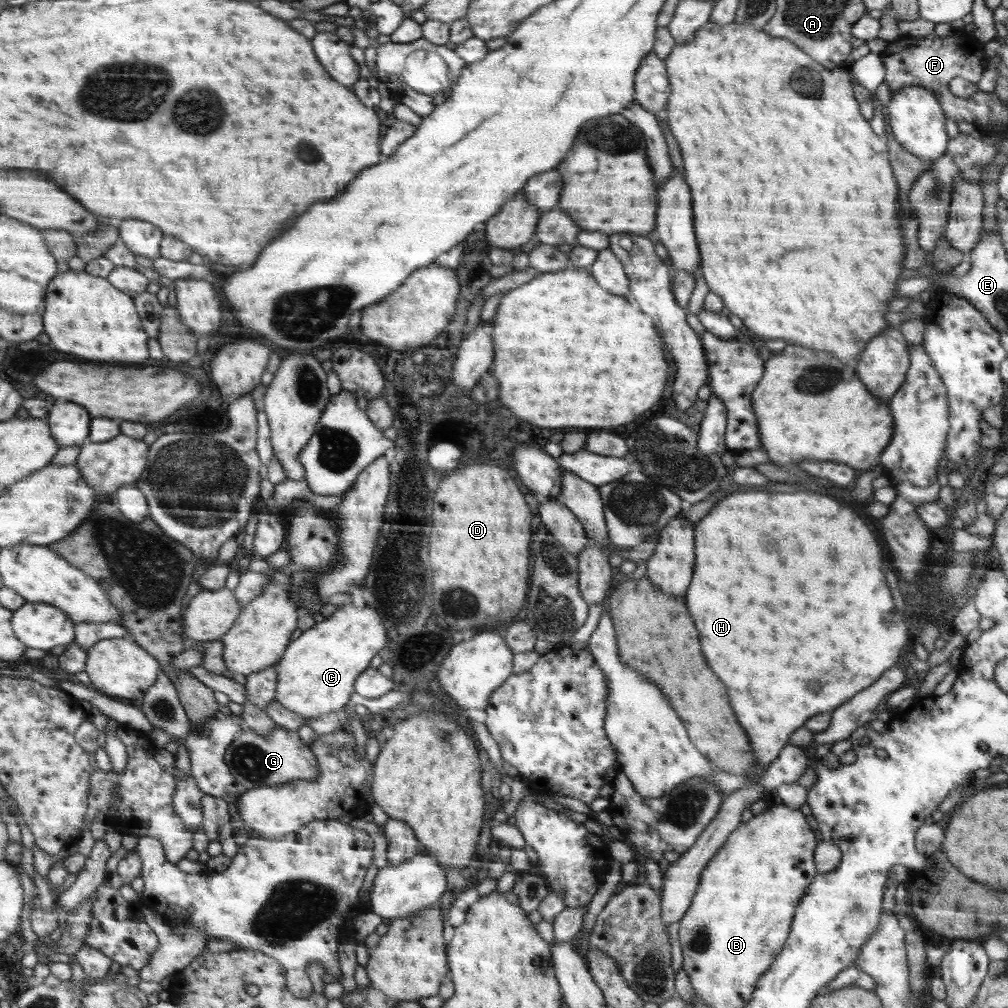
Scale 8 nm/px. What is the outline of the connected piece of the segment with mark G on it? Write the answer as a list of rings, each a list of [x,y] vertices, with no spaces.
[[[278,725],[265,736],[259,736],[256,732],[244,728],[236,741],[229,746],[226,763],[246,790],[259,789],[264,785],[282,785],[296,779],[312,781],[319,774],[313,753],[297,732],[290,732]]]

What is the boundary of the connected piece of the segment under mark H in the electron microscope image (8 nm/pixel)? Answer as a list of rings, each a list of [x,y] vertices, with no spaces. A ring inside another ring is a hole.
[[[738,492],[728,498],[722,498],[704,518],[695,524],[695,564],[696,580],[692,580],[692,588],[688,588],[688,596],[686,596],[688,608],[692,608],[692,616],[696,616],[696,628],[700,628],[700,640],[704,640],[704,652],[708,652],[708,664],[712,664],[712,668],[716,668],[716,676],[720,676],[720,680],[724,680],[724,684],[728,684],[728,692],[732,692],[732,708],[736,708],[736,716],[740,716],[740,725],[750,738],[750,746],[758,760],[755,760],[755,767],[752,768],[752,771],[744,776],[750,778],[752,783],[748,783],[747,786],[725,796],[722,810],[715,816],[715,821],[699,837],[698,842],[690,851],[681,853],[677,861],[669,864],[663,880],[660,912],[666,927],[672,922],[679,921],[687,914],[707,864],[718,854],[720,847],[727,842],[731,833],[742,824],[742,812],[756,800],[762,799],[762,796],[768,792],[766,787],[758,781],[758,778],[774,760],[778,759],[780,752],[790,742],[792,734],[803,727],[810,716],[820,714],[820,712],[828,712],[828,710],[835,711],[834,708],[838,708],[840,704],[843,706],[848,703],[854,694],[859,695],[860,690],[875,684],[884,672],[896,664],[896,660],[906,644],[906,636],[908,636],[904,620],[896,612],[896,606],[892,602],[890,588],[886,586],[886,578],[882,572],[882,552],[880,552],[876,538],[868,530],[866,522],[854,510],[840,506],[830,496],[810,494],[810,492],[792,492],[792,494],[790,492],[782,492],[782,494]],[[812,678],[814,678],[814,682],[810,682],[810,684],[802,682],[802,680],[812,680]],[[816,680],[822,680],[822,688],[820,688],[820,682],[816,682]],[[806,684],[808,684],[808,688],[814,688],[814,690],[820,688],[820,690],[810,692],[806,688]]]

